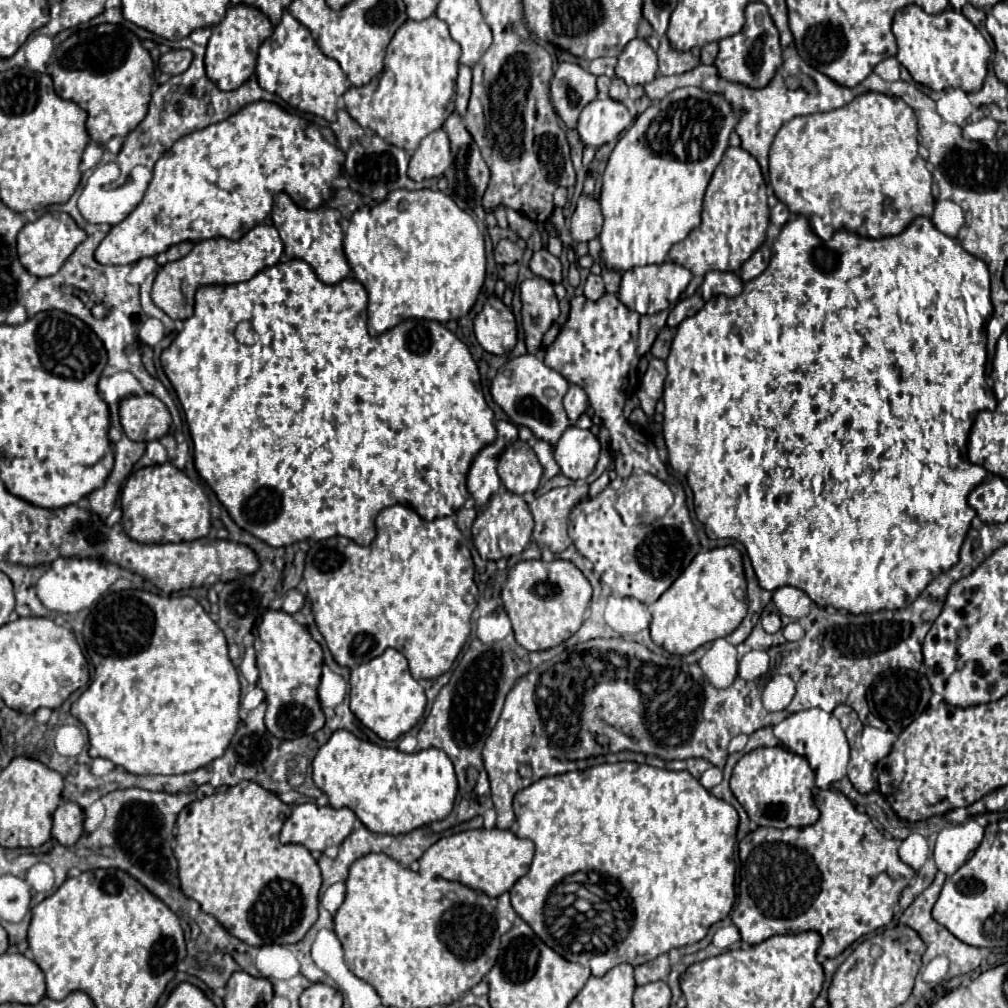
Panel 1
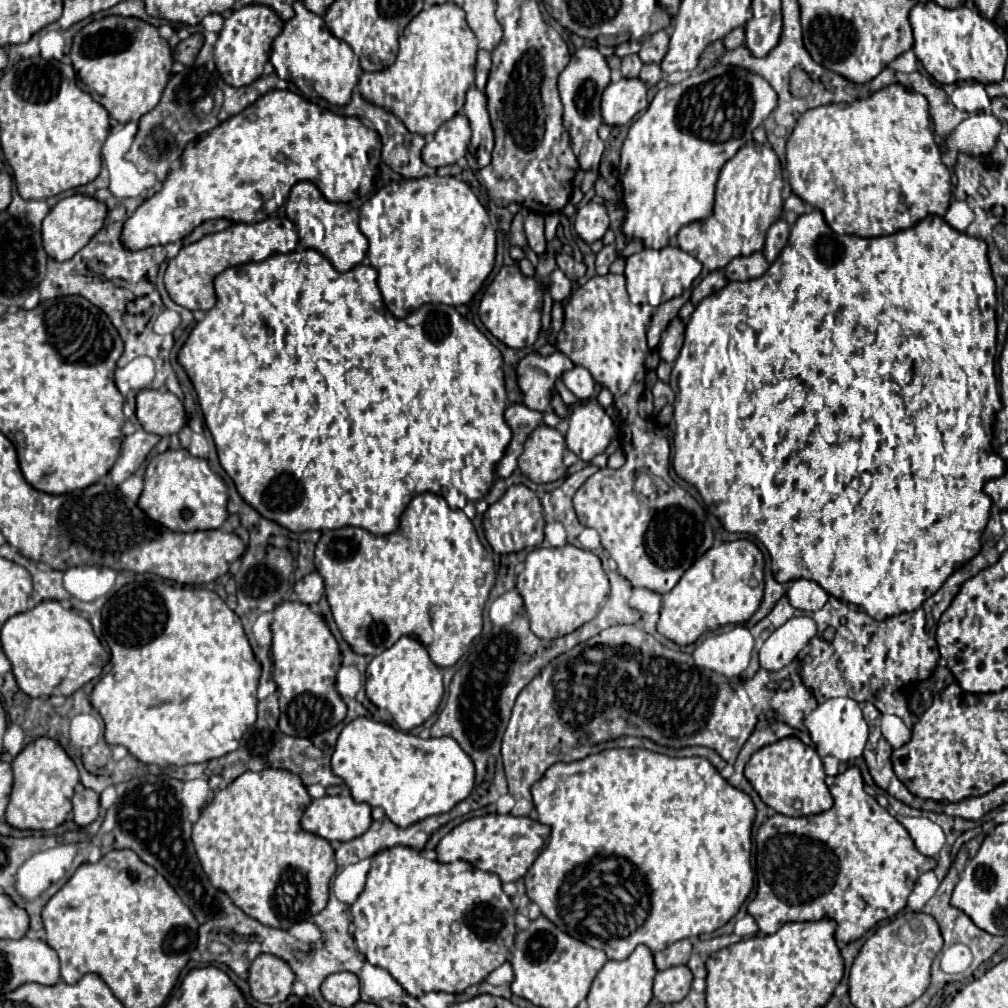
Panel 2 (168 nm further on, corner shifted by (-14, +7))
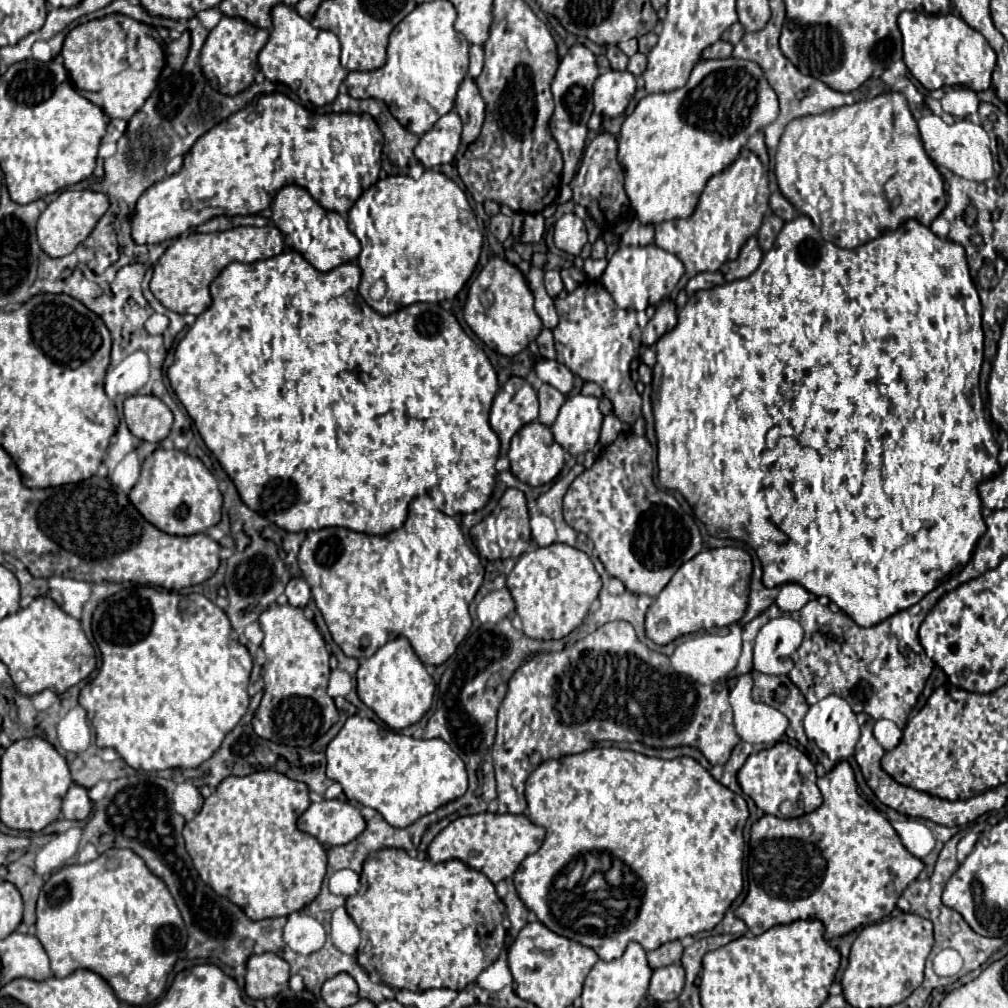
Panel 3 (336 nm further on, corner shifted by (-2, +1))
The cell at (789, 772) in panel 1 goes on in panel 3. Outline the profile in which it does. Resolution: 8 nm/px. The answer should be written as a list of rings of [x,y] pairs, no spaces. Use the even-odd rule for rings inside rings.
[[[777,742],[771,748],[759,750],[755,754],[751,754],[747,758],[747,762],[743,764],[743,768],[737,774],[739,786],[743,790],[743,794],[751,796],[751,800],[755,802],[757,808],[761,808],[765,814],[779,814],[779,804],[783,800],[791,800],[793,802],[793,814],[795,816],[803,816],[813,812],[815,808],[821,806],[823,798],[821,792],[815,784],[817,776],[815,776],[815,766],[811,764],[811,760],[797,750],[795,746],[787,744],[787,742]]]

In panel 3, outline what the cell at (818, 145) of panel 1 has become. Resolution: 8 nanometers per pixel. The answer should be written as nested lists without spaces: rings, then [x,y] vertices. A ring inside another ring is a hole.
[[[887,92],[871,100],[841,106],[817,116],[801,116],[787,124],[775,154],[775,176],[781,194],[821,230],[827,242],[839,248],[857,248],[879,238],[887,230],[895,230],[907,220],[929,226],[945,208],[947,196],[943,178],[931,158],[923,150],[917,122],[903,94]]]

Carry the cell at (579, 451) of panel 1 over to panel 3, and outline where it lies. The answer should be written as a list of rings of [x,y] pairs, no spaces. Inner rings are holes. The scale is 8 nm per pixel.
[[[575,394],[565,400],[559,410],[551,432],[555,442],[571,456],[585,454],[599,442],[603,414],[599,412],[599,400],[595,396]]]

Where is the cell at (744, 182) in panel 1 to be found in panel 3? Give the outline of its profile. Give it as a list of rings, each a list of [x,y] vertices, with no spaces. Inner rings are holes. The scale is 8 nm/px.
[[[747,148],[723,172],[715,174],[687,220],[661,222],[655,226],[655,244],[675,254],[685,264],[685,278],[699,272],[717,272],[727,260],[735,260],[743,244],[757,234],[763,216],[769,212],[769,180],[761,160]]]

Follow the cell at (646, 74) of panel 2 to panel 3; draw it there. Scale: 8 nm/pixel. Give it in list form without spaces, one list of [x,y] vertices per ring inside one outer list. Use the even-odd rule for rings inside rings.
[[[637,52],[635,56],[631,56],[629,58],[629,66],[627,66],[627,70],[637,78],[637,76],[641,76],[643,74],[643,70],[645,70],[645,64],[647,64],[647,58],[645,58],[645,54],[641,54],[641,52]]]

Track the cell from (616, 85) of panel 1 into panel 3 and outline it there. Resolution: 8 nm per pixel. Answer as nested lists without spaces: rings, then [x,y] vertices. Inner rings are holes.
[[[607,46],[607,58],[609,58],[613,70],[619,70],[619,72],[627,70],[627,62],[629,62],[629,58],[627,58],[617,46]]]

